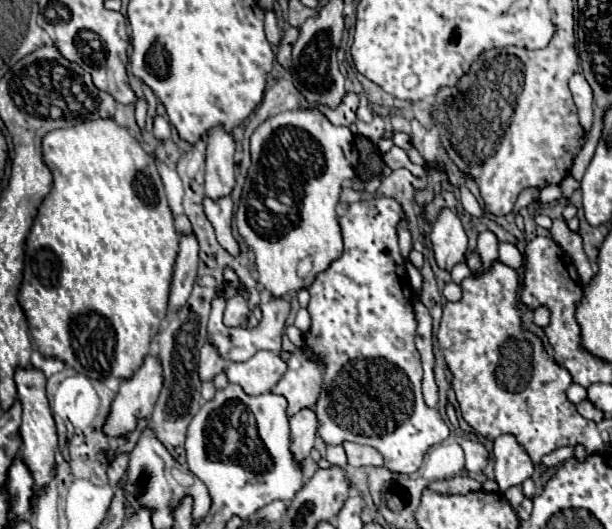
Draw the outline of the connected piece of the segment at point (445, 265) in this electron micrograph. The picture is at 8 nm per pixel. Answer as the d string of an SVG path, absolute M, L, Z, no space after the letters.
M443 209L439 219L433 223L433 231L429 235L435 261L441 269L451 271L453 265L461 263L465 259L467 251L467 235L463 231L463 225L455 211Z

